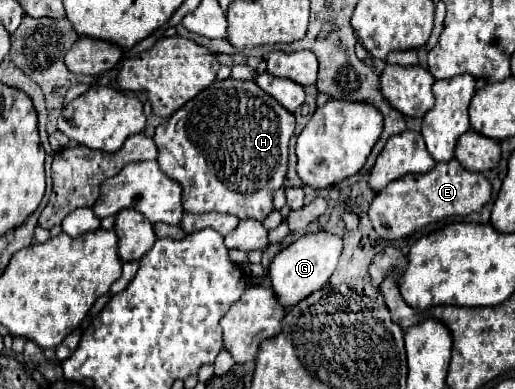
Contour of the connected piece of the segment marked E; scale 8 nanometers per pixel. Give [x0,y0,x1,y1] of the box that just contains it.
[368,158,492,240]

